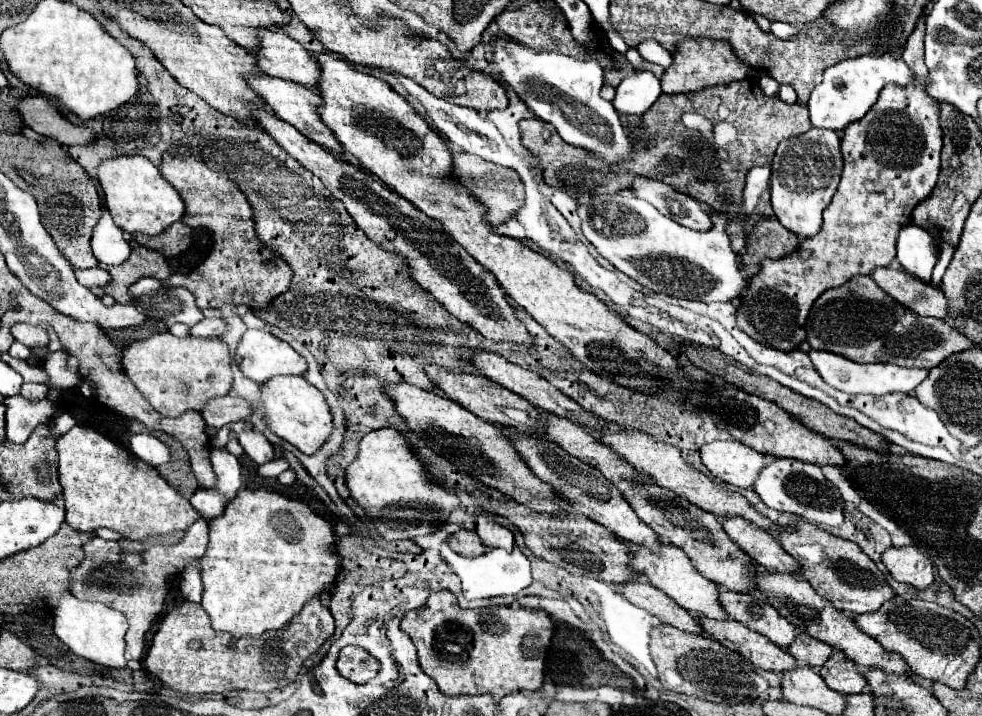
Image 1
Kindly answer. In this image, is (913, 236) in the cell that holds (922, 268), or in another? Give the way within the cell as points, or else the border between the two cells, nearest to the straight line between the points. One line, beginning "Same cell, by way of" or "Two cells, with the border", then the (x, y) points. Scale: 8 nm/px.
Same cell, by way of (917, 252)

